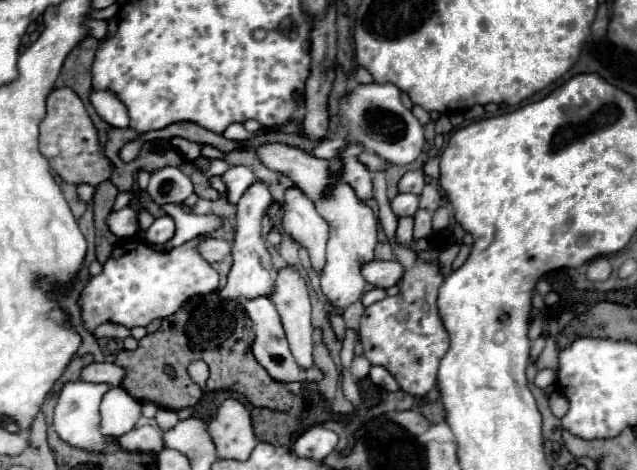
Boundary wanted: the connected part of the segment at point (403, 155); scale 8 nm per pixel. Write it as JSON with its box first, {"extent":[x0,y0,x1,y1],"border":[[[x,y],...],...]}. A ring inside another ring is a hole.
{"extent":[311,83,425,165],"border":[[[391,83],[357,85],[351,93],[347,93],[347,97],[341,99],[341,127],[337,131],[337,137],[329,143],[317,143],[311,149],[311,155],[317,159],[331,159],[335,151],[345,151],[347,145],[359,143],[389,163],[395,165],[413,163],[421,155],[425,137],[423,137],[421,123],[401,103],[399,93],[401,91]]]}

